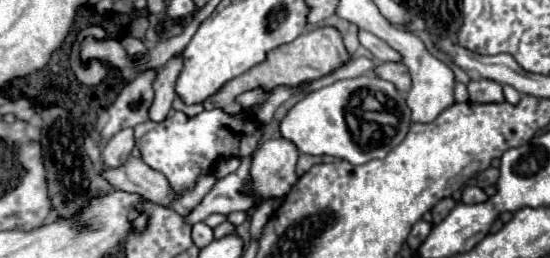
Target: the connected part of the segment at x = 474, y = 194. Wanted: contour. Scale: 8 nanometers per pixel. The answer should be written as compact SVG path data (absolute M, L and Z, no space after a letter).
M465 186L461 200L467 204L479 204L479 202L487 202L487 194L479 188L479 186Z

